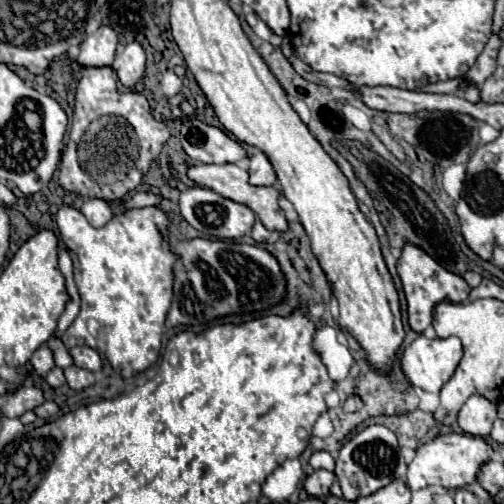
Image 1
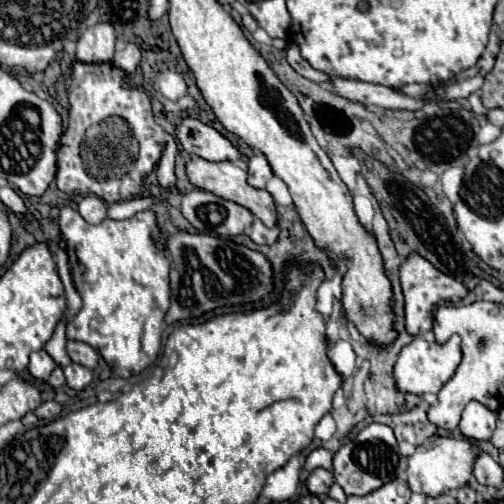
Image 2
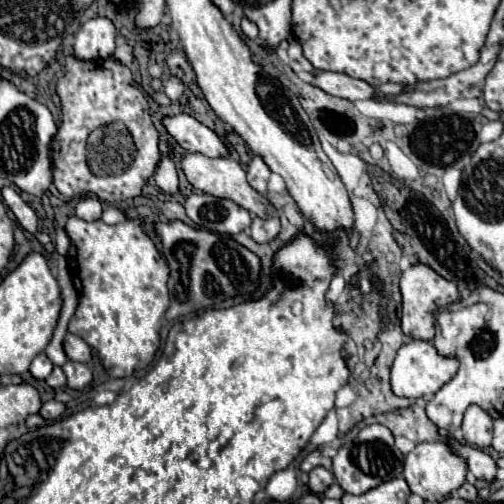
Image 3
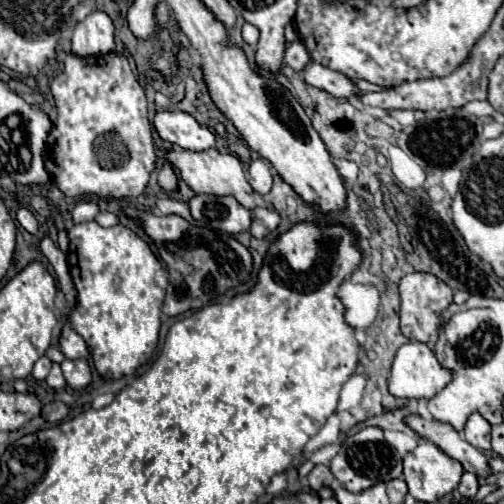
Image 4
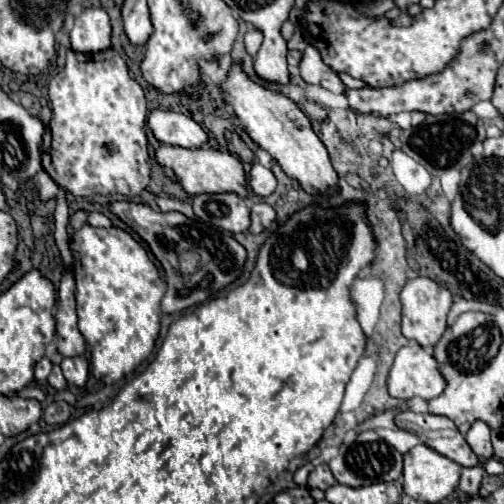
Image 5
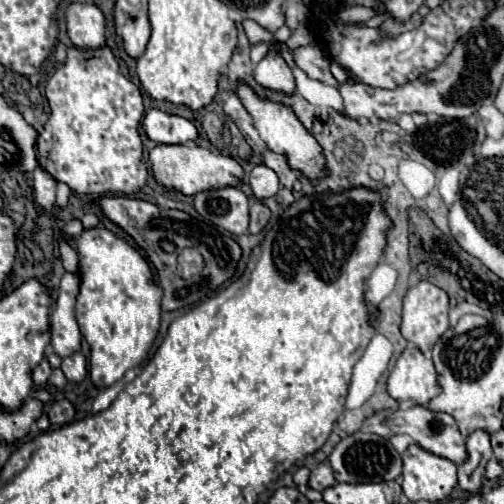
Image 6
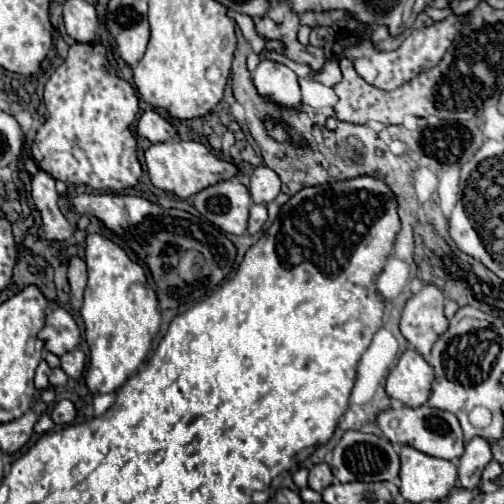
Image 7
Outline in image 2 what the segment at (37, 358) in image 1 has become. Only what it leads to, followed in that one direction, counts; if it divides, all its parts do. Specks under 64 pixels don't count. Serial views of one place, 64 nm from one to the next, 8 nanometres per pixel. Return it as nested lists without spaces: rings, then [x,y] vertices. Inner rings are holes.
[[[38,350],[30,356],[30,364],[28,364],[28,370],[34,378],[38,380],[48,380],[48,376],[52,374],[52,370],[56,368],[54,360],[44,352],[44,350]]]

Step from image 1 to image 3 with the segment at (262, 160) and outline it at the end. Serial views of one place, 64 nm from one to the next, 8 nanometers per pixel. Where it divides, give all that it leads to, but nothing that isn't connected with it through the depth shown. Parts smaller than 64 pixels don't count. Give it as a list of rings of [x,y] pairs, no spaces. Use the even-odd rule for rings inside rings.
[[[254,156],[252,162],[248,164],[248,184],[254,190],[258,190],[260,194],[266,194],[268,178],[270,178],[270,168],[266,166],[266,162],[260,156]]]

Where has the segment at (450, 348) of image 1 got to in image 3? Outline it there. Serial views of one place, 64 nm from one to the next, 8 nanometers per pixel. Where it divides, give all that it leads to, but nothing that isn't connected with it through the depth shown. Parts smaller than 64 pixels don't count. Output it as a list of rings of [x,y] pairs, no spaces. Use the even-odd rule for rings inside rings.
[[[412,340],[410,344],[404,344],[396,354],[396,360],[392,366],[390,386],[392,386],[396,396],[424,398],[424,396],[436,394],[446,382],[450,382],[456,376],[456,372],[458,372],[458,360],[440,356],[430,342]]]

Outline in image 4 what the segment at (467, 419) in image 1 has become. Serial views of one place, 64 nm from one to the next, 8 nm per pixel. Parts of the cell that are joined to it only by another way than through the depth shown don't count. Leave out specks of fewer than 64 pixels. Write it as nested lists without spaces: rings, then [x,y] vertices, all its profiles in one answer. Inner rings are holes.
[[[472,414],[468,418],[464,434],[466,434],[466,442],[478,448],[480,452],[490,450],[490,424],[480,414]]]

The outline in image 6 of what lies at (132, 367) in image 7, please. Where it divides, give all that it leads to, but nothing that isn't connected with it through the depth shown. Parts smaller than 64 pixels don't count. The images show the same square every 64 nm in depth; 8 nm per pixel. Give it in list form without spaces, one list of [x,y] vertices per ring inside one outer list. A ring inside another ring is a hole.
[[[106,228],[84,230],[76,242],[82,276],[76,318],[90,344],[90,380],[96,388],[106,390],[148,356],[160,328],[162,292],[154,284],[152,270],[140,252]]]

